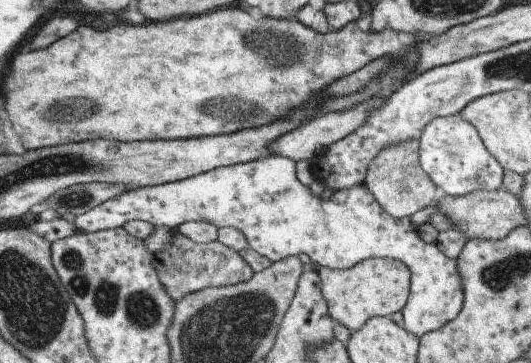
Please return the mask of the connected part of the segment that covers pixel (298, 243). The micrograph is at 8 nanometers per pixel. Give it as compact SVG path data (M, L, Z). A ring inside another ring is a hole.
M278 155L238 166L224 166L182 181L128 190L80 214L74 223L80 231L99 232L125 227L134 220L146 220L171 230L178 230L186 222L205 221L217 228L238 228L249 239L250 248L272 262L299 256L312 262L316 268L350 269L366 258L400 260L410 273L408 297L400 310L402 328L420 337L437 330L458 315L463 293L455 260L444 256L434 243L422 243L417 237L416 228L410 226L409 218L396 219L388 215L364 183L336 190L328 199L320 199L312 193L309 185L304 185L298 179L296 173L296 160Z

